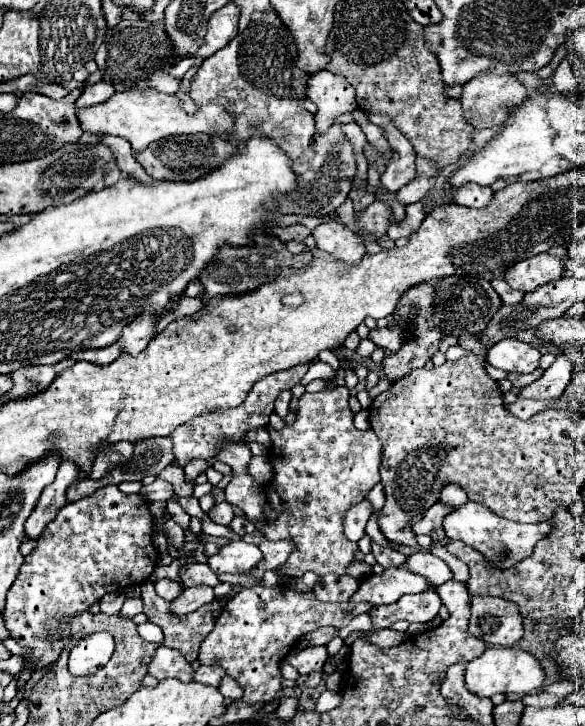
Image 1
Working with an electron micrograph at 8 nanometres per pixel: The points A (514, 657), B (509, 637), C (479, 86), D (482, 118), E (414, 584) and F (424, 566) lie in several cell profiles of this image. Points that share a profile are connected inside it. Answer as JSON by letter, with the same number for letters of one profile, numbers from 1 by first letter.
{"A":1,"B":2,"C":3,"D":3,"E":4,"F":5}

